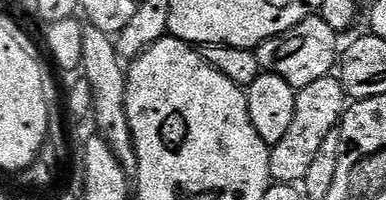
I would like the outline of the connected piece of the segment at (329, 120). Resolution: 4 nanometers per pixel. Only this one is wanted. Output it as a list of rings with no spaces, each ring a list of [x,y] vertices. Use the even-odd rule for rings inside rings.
[[[335,74],[322,77],[311,85],[299,88],[294,105],[294,122],[290,124],[290,133],[282,137],[282,141],[271,144],[270,173],[278,183],[303,184],[307,171],[314,161],[318,149],[322,149],[322,141],[331,131],[337,130],[344,112],[350,106],[349,95],[341,80]]]

